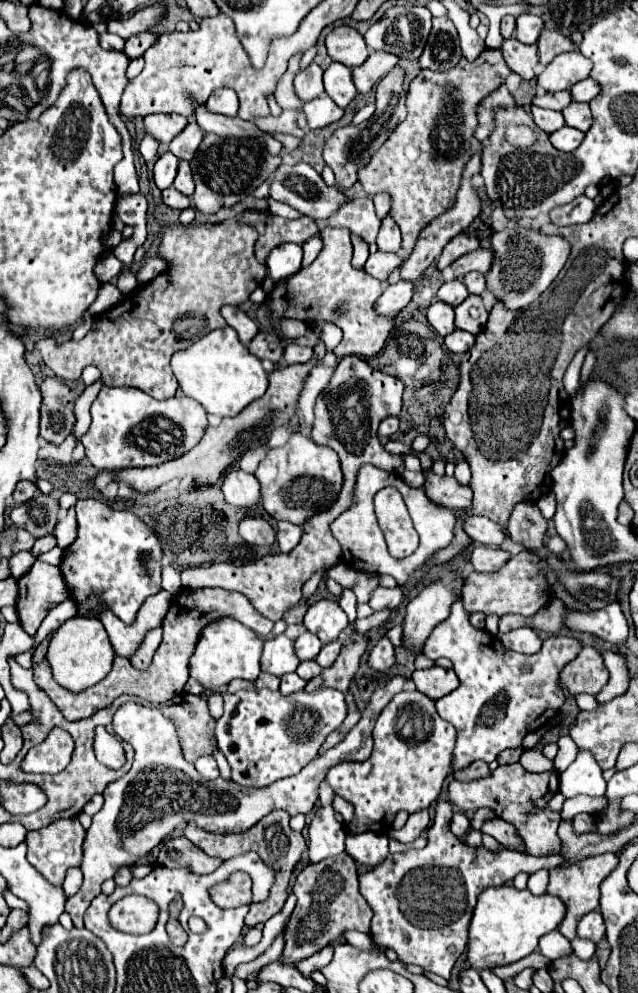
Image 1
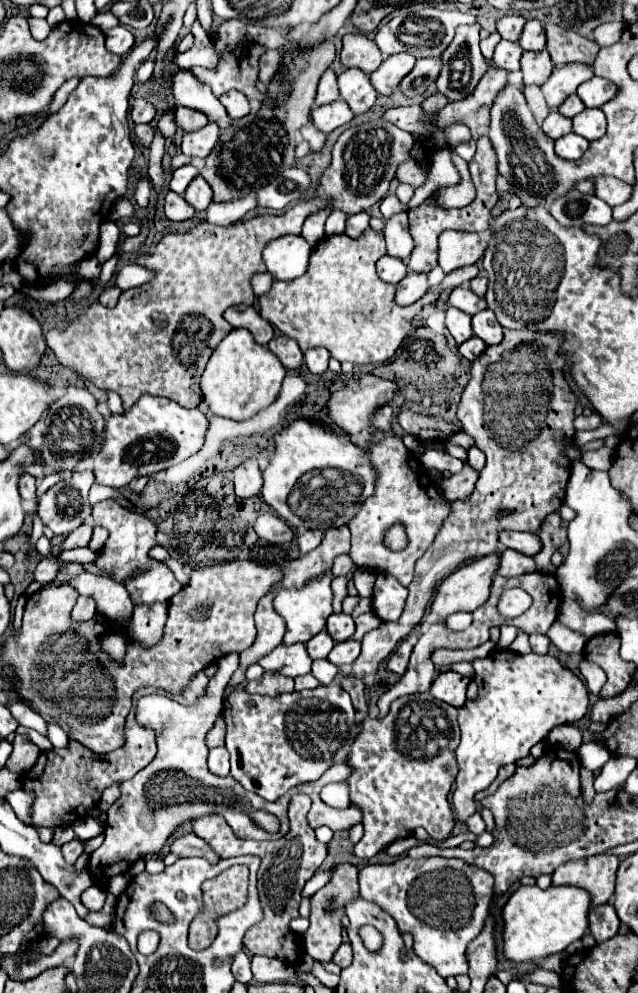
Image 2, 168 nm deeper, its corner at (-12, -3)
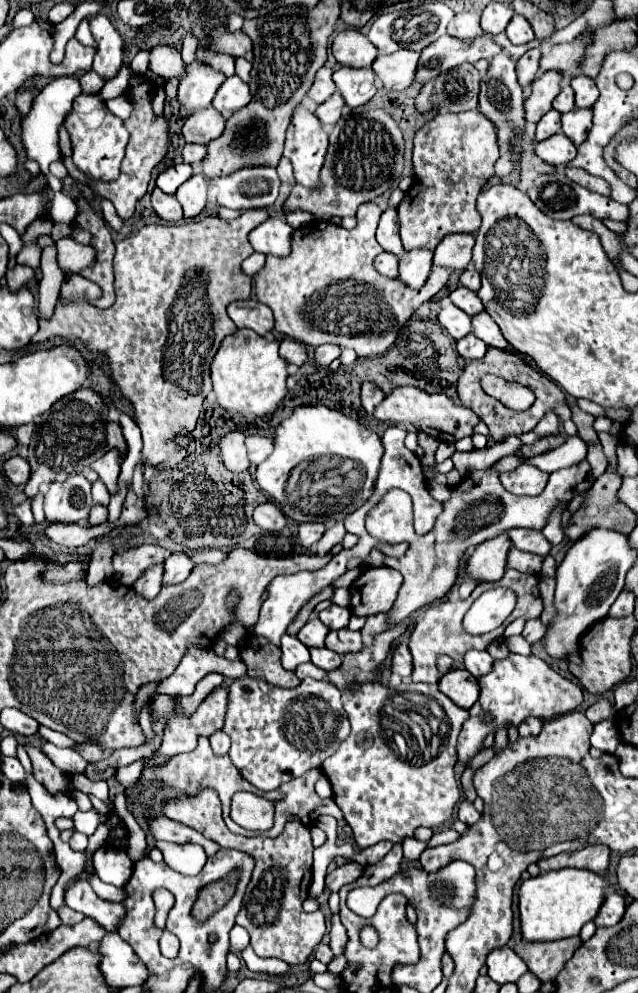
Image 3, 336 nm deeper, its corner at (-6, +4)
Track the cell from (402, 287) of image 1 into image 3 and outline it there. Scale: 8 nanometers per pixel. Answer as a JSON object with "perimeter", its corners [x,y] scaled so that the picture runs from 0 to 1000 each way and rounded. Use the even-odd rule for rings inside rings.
{"perimeter":[[[668,251],[639,253],[627,259],[624,281],[643,291],[658,291],[674,277],[674,267],[677,267],[677,253]]]}

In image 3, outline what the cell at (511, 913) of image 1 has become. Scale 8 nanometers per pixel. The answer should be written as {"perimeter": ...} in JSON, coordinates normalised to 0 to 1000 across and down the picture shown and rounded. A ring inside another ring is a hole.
{"perimeter":[[[878,875],[846,879],[815,889],[815,938],[821,950],[850,950],[900,944],[909,940],[912,932],[928,927],[947,907],[950,885],[918,877],[918,875]]]}

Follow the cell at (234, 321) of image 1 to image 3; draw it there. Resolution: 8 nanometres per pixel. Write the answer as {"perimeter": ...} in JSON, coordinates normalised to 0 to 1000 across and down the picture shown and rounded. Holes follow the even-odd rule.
{"perimeter":[[[401,301],[367,303],[357,307],[357,317],[370,325],[370,329],[398,331],[404,337],[417,337],[429,331],[429,321],[423,309],[411,307]]]}

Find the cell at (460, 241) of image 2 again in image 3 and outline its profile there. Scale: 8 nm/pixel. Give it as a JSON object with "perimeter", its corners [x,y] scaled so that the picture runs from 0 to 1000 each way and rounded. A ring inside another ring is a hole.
{"perimeter":[[[705,235],[680,253],[680,267],[702,269],[708,273],[727,273],[740,261],[743,239],[737,235]]]}

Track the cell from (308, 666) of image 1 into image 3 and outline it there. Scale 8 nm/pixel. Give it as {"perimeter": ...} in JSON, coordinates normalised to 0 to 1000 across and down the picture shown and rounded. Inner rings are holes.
{"perimeter":[[[502,652],[502,654],[486,654],[486,662],[489,662],[489,668],[502,674],[508,674],[511,678],[517,678],[520,674],[533,672],[533,660],[511,654],[511,652]]]}

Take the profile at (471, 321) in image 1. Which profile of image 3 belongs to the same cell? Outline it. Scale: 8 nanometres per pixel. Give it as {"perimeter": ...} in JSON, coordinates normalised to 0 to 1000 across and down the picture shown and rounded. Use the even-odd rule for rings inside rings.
{"perimeter":[[[762,313],[740,319],[740,335],[768,349],[784,349],[784,351],[796,349],[796,343],[790,341],[784,329],[777,327],[777,323]]]}

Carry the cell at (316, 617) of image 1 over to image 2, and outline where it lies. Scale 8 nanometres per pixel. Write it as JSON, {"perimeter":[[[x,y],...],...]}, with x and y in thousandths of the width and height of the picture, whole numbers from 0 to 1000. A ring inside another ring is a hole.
{"perimeter":[[[520,618],[514,620],[514,628],[511,628],[514,638],[527,645],[527,647],[539,647],[542,642],[552,642],[555,638],[555,624],[545,618]]]}

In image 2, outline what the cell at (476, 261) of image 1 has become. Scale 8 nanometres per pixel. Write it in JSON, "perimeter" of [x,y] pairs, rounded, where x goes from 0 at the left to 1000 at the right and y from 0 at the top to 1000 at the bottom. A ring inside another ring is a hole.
{"perimeter":[[[577,230],[564,240],[549,240],[542,236],[530,236],[530,238],[508,238],[486,256],[486,264],[483,264],[483,272],[461,282],[429,282],[426,290],[420,296],[408,298],[408,316],[423,322],[423,326],[429,326],[442,336],[448,336],[451,340],[464,342],[467,348],[473,352],[492,350],[492,348],[508,348],[514,350],[514,354],[530,363],[549,363],[555,367],[592,367],[592,365],[605,365],[611,363],[624,348],[630,346],[636,332],[633,328],[646,324],[646,320],[652,318],[652,314],[658,314],[668,306],[680,306],[690,298],[693,292],[699,290],[715,290],[724,288],[730,282],[740,282],[743,278],[749,278],[749,268],[730,268],[730,270],[718,270],[705,276],[696,278],[696,282],[687,288],[677,288],[655,304],[643,306],[643,308],[624,308],[618,302],[618,294],[621,288],[605,286],[592,280],[589,276],[589,262],[599,260],[605,256],[605,246],[602,246],[602,236],[589,234],[583,230]]]}

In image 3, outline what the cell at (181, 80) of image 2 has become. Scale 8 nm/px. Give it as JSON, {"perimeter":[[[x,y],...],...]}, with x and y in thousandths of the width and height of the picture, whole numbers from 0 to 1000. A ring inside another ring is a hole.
{"perimeter":[[[245,45],[235,53],[235,65],[232,65],[248,78],[257,82],[266,80],[288,80],[292,78],[292,63],[285,61],[285,55],[270,45]]]}

